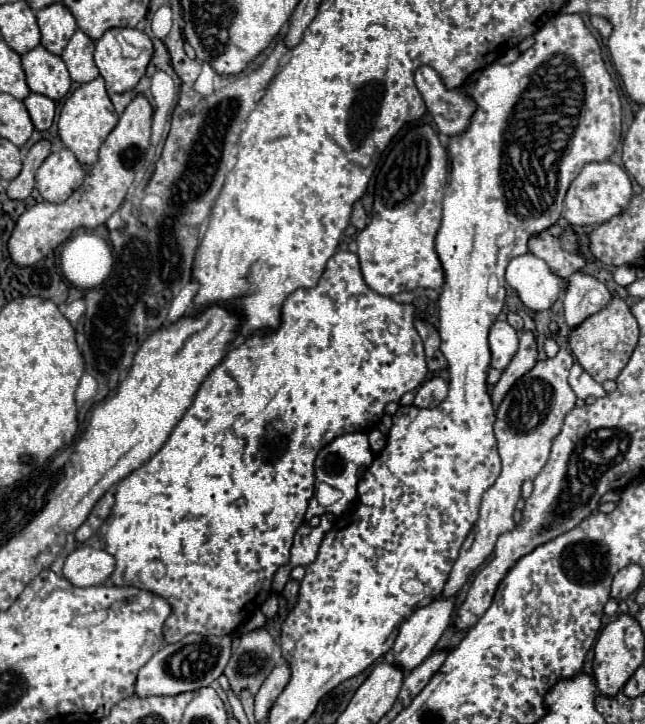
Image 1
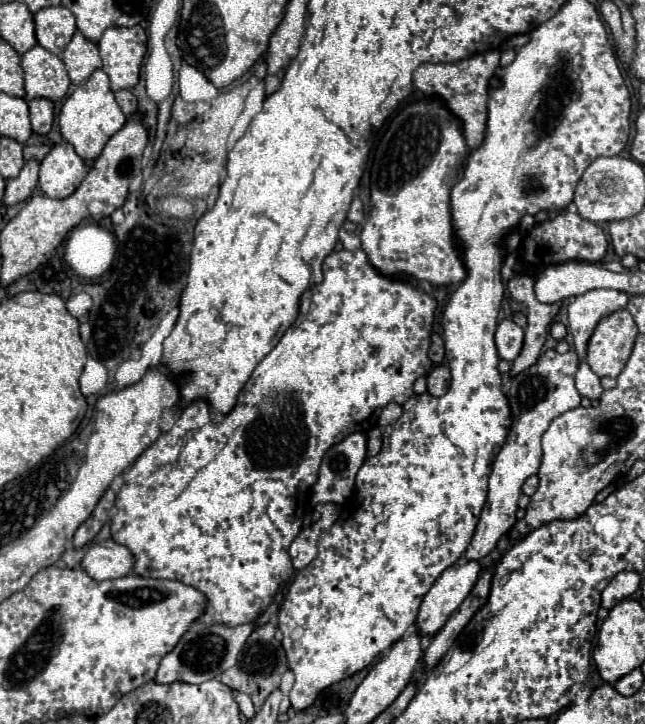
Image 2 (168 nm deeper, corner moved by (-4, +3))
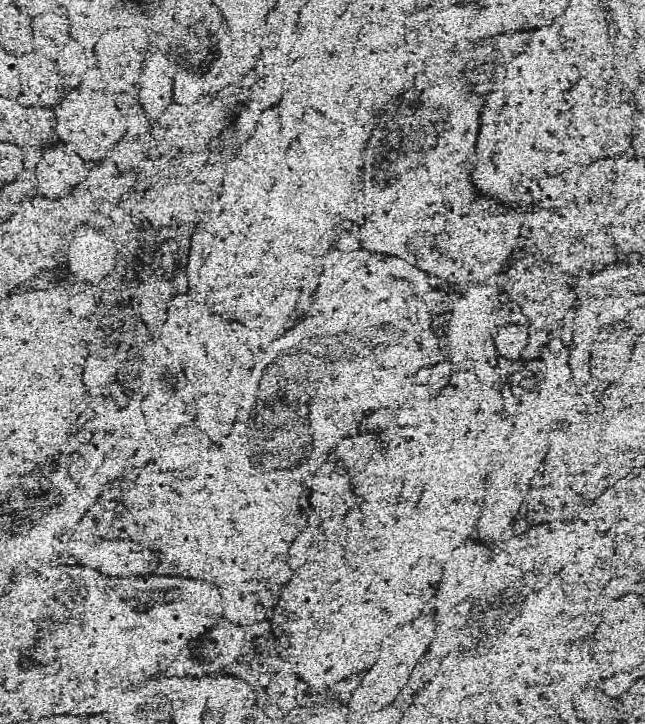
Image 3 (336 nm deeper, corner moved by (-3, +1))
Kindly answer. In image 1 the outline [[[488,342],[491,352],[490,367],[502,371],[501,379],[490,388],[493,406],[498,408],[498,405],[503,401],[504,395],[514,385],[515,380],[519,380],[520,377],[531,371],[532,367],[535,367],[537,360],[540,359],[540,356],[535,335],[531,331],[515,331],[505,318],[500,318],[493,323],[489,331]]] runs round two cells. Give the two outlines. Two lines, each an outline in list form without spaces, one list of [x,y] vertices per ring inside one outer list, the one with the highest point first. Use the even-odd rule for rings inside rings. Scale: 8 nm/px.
[[[500,318],[491,326],[488,342],[491,352],[490,367],[503,372],[517,353],[518,332],[505,318]]]
[[[521,330],[518,332],[518,340],[518,349],[513,360],[503,370],[501,379],[497,381],[497,384],[490,388],[490,397],[494,408],[498,408],[498,405],[503,401],[504,395],[514,385],[515,380],[519,380],[520,377],[531,371],[532,367],[535,367],[537,360],[540,359],[538,343],[531,331]]]

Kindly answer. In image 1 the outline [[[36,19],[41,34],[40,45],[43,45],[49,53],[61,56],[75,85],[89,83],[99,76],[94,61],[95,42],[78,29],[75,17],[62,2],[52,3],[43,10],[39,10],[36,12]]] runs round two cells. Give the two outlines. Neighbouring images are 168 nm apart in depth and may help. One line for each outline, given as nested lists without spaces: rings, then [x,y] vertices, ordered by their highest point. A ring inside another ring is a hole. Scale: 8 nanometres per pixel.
[[[62,2],[52,3],[36,12],[37,26],[41,34],[40,45],[49,53],[60,55],[77,30],[77,23],[71,11]]]
[[[77,28],[61,54],[61,59],[75,85],[89,83],[99,76],[94,51],[95,42]]]

